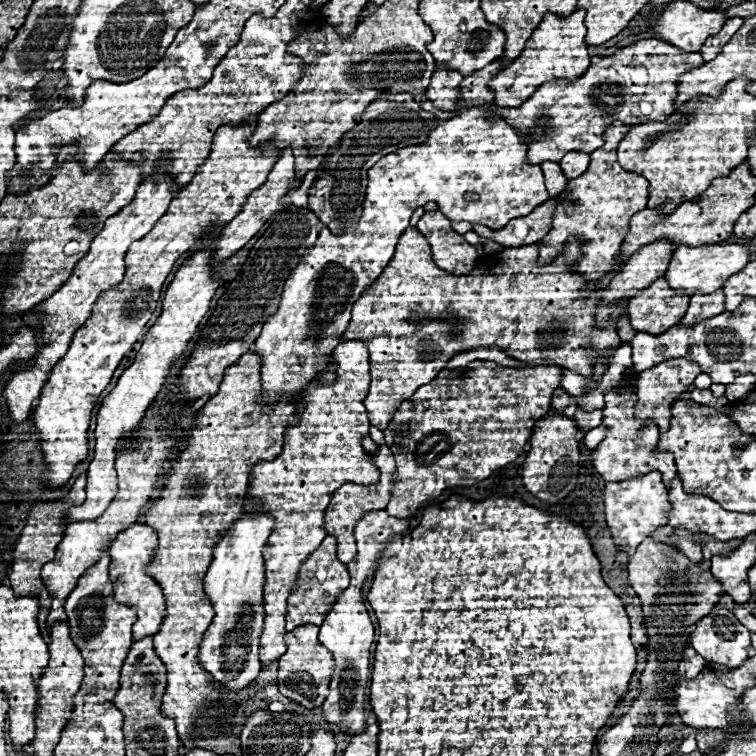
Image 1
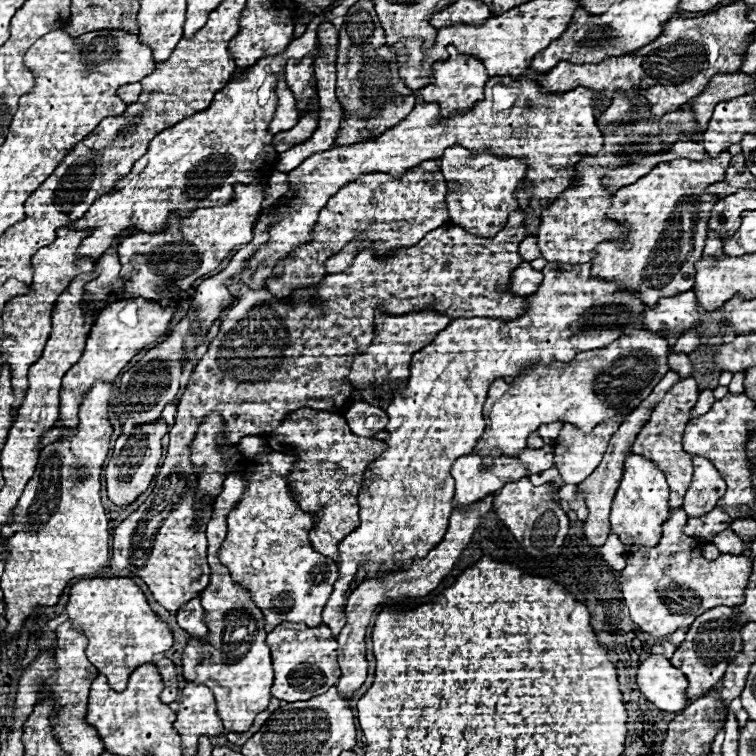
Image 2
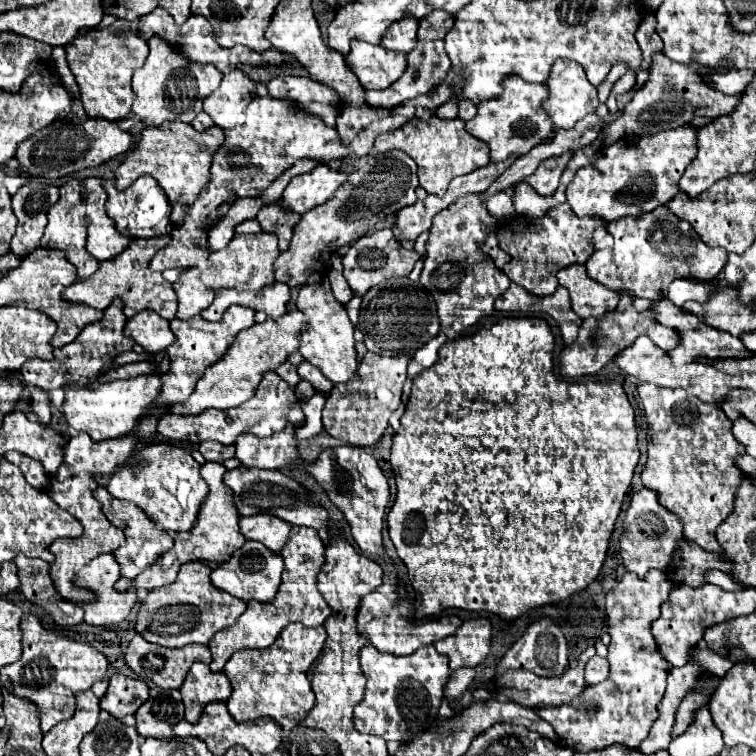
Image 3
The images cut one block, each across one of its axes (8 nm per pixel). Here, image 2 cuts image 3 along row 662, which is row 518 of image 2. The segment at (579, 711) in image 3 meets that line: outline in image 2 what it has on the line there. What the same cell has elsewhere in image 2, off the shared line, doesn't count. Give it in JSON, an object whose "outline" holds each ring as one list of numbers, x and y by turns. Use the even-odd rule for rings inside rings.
{"outline":[[630,454,624,462,622,482,616,490,612,512,610,512,610,528,626,546,628,552,638,550,640,546,656,546,662,534,662,524,668,518,668,484,664,474,646,458,638,454]]}

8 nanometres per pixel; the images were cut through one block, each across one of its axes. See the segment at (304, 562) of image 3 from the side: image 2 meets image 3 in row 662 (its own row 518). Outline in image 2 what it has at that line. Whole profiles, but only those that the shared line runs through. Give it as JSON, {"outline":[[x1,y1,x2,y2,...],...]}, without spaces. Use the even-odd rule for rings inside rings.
{"outline":[[240,472,228,474,222,494,212,506,212,518,206,528,208,538,208,564,210,564,210,584,200,594,204,606,204,624,208,626,208,638,200,642,198,638,188,638,182,654,182,676,188,682,204,684,214,692,218,704,218,716,228,732,248,732,256,714,264,712,270,704,270,686,274,680,270,650,266,646,264,616,260,608,248,598,248,592,232,582,226,566,218,560,218,550,226,540,226,514,242,498,246,484]]}

